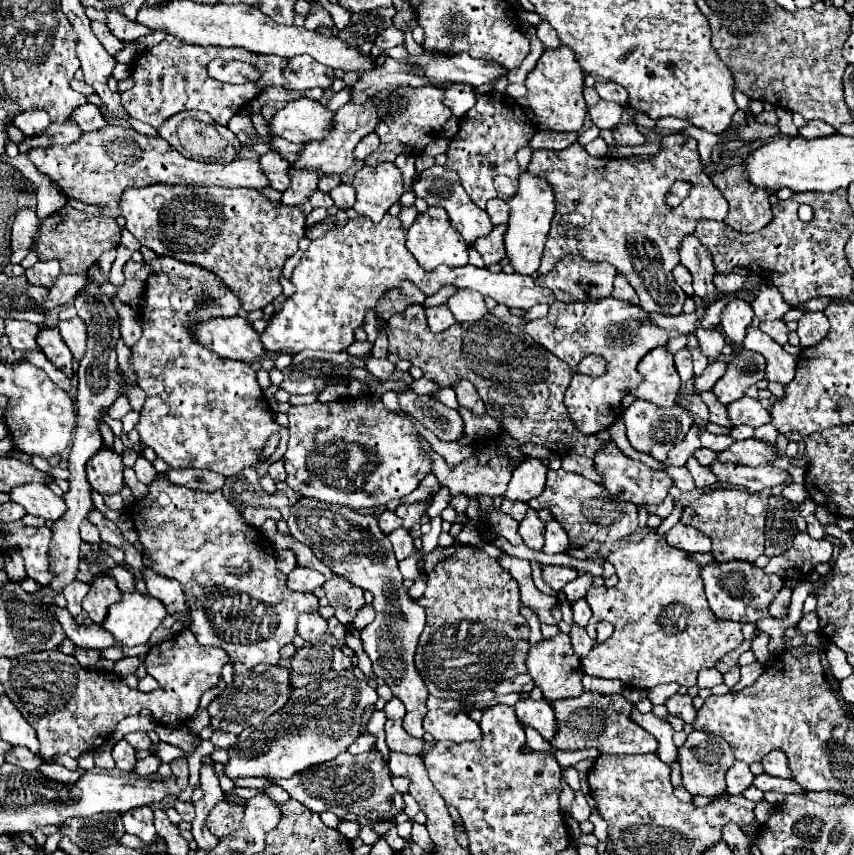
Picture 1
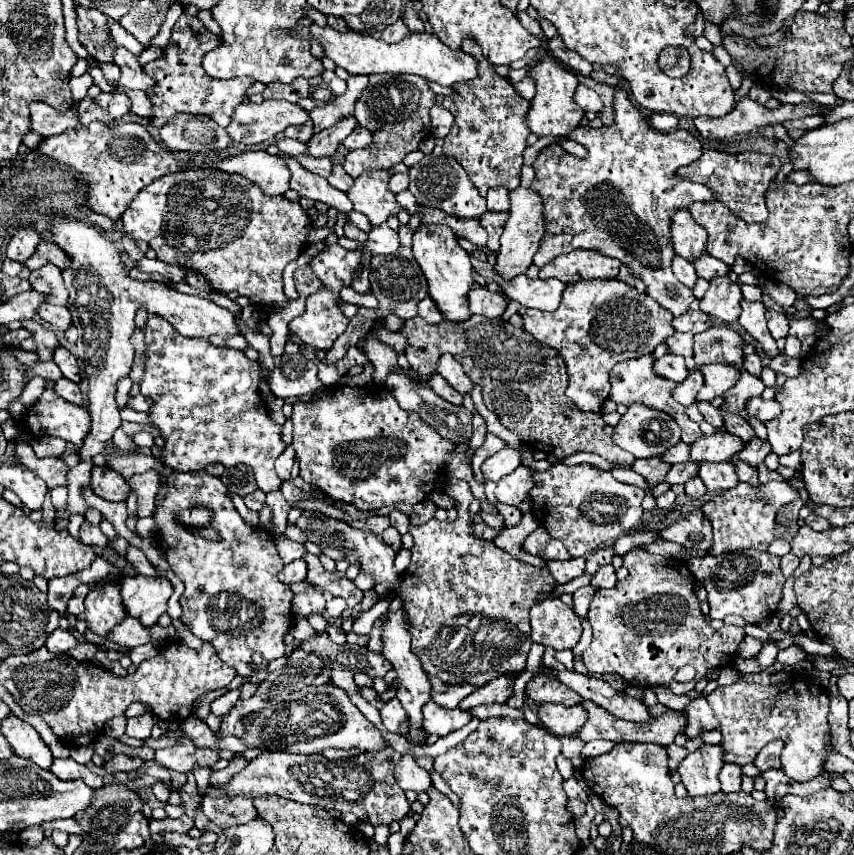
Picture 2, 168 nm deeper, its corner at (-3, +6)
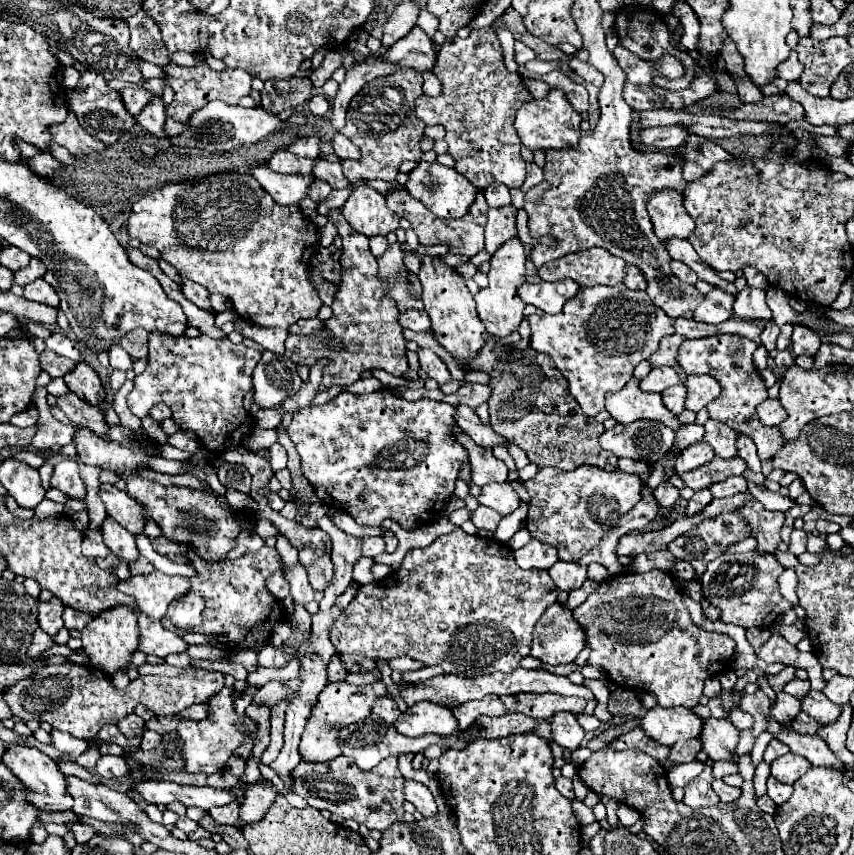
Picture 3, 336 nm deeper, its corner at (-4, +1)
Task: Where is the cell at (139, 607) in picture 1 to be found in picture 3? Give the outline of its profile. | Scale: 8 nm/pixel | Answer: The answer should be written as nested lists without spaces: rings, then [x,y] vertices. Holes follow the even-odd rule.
[[[158,570],[148,576],[132,576],[128,580],[118,582],[118,590],[136,598],[140,612],[150,618],[164,618],[168,604],[180,596],[184,596],[190,588],[190,580],[184,576],[168,576]]]

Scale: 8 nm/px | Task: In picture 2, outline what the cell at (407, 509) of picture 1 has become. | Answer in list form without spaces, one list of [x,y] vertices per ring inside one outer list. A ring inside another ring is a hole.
[[[393,509],[393,511],[389,513],[389,517],[391,517],[391,525],[397,527],[397,531],[399,531],[401,535],[405,535],[405,533],[409,531],[409,515],[405,515],[405,513],[399,511],[399,509]]]

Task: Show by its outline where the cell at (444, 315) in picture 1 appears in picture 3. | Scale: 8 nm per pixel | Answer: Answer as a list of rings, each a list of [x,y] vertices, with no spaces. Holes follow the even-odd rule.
[[[406,310],[406,312],[400,312],[398,324],[402,328],[414,330],[414,332],[428,332],[430,330],[430,320],[428,320],[426,310]]]

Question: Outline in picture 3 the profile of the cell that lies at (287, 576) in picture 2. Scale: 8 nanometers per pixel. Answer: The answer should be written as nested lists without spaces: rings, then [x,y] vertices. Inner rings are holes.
[[[280,570],[274,572],[274,574],[266,580],[266,588],[268,588],[270,594],[276,596],[278,600],[284,600],[286,596],[290,596],[290,586],[288,586],[288,582],[284,580],[284,576],[282,576]]]

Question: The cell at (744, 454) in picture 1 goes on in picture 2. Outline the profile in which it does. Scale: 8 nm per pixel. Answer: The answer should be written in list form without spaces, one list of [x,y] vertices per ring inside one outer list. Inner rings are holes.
[[[729,433],[699,437],[691,445],[691,461],[713,461],[713,463],[729,461],[733,459],[733,455],[737,455],[737,451],[741,451],[741,447],[745,447],[745,443],[741,443],[737,435]]]

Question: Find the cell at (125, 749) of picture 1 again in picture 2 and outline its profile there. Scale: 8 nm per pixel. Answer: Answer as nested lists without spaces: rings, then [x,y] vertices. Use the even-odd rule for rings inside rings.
[[[117,755],[113,761],[107,761],[105,763],[105,769],[109,773],[115,773],[115,771],[127,771],[127,773],[133,773],[133,771],[139,771],[143,765],[143,759],[141,757],[129,757],[129,755]]]

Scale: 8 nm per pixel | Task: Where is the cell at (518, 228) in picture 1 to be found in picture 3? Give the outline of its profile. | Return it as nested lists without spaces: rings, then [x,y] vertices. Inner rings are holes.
[[[512,238],[508,240],[490,260],[492,268],[488,272],[488,280],[490,280],[490,286],[480,290],[474,300],[476,300],[476,310],[478,310],[478,316],[482,320],[482,324],[486,326],[488,334],[492,336],[498,336],[498,338],[504,338],[504,336],[510,336],[512,332],[518,330],[520,322],[524,320],[524,302],[520,300],[520,296],[516,294],[518,286],[522,286],[526,282],[526,254],[524,254],[524,246],[520,244],[518,238]]]

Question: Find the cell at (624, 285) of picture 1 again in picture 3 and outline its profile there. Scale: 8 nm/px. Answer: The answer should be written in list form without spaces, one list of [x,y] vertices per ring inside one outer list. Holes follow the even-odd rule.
[[[628,264],[628,274],[624,278],[624,284],[630,288],[630,290],[646,290],[646,278],[642,276],[642,270]]]

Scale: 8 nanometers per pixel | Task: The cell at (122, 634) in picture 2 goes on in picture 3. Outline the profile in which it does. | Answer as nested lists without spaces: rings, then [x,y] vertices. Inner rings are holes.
[[[138,614],[138,626],[140,626],[140,650],[144,654],[154,656],[168,656],[168,654],[180,654],[188,650],[188,644],[182,636],[166,630],[160,620],[150,620],[148,616]]]

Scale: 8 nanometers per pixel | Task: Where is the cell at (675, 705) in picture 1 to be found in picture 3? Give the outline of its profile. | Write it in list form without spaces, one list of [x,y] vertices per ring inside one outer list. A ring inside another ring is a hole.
[[[710,718],[704,722],[700,740],[704,744],[704,752],[714,762],[718,762],[718,760],[736,762],[734,760],[734,748],[738,744],[738,736],[740,736],[740,730],[734,728],[728,718],[722,718],[722,720]]]

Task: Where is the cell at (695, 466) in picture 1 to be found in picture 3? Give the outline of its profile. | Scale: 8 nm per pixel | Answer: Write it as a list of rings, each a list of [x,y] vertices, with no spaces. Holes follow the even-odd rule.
[[[734,476],[734,478],[726,478],[724,482],[720,484],[714,484],[710,486],[710,492],[714,498],[728,498],[728,496],[734,496],[734,494],[740,494],[740,492],[746,492],[748,484],[742,476]]]

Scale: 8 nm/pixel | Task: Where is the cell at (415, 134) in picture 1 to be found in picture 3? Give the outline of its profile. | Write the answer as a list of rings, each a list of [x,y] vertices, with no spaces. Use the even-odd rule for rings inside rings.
[[[394,72],[384,78],[368,82],[350,102],[346,112],[346,126],[342,134],[350,138],[362,152],[360,160],[344,160],[344,176],[356,184],[360,180],[396,182],[398,166],[404,160],[418,162],[422,156],[420,138],[426,124],[414,114],[414,100],[422,96],[420,72]]]

